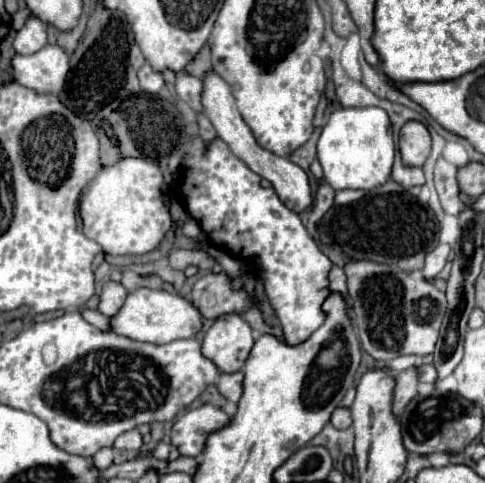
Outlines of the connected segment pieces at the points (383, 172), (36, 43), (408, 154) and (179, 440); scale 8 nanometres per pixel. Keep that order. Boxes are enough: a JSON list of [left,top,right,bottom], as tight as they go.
[[318,107,394,191],[14,17,46,55],[400,121,430,167],[172,405,230,457]]

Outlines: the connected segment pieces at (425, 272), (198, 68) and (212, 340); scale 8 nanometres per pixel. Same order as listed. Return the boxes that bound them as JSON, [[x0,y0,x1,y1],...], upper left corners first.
[[422,244,450,281],[186,43,212,77],[202,313,254,371]]

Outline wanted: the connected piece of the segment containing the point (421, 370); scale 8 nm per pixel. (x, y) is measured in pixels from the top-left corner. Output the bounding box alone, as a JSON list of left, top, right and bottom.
[418,365,436,383]

